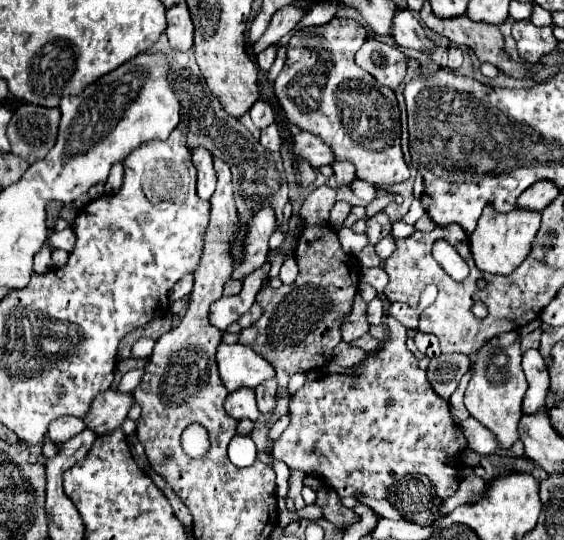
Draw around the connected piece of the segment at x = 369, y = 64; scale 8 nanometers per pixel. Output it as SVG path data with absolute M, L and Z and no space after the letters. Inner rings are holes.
M367 39L363 43L355 55L355 63L371 73L381 85L387 85L391 89L397 89L407 73L405 55L399 49L389 47L377 39Z

